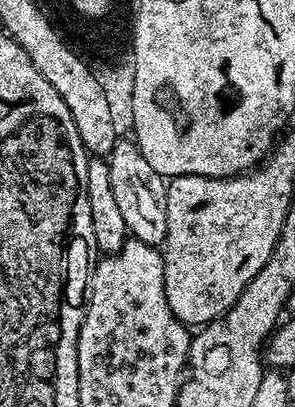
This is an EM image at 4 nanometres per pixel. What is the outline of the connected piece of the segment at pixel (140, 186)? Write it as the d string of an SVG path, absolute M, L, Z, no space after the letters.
M120 139L108 154L110 166L108 176L112 178L112 195L124 214L129 236L145 245L161 246L166 240L168 231L168 211L166 210L167 182L152 166L140 151L137 143L130 139Z

